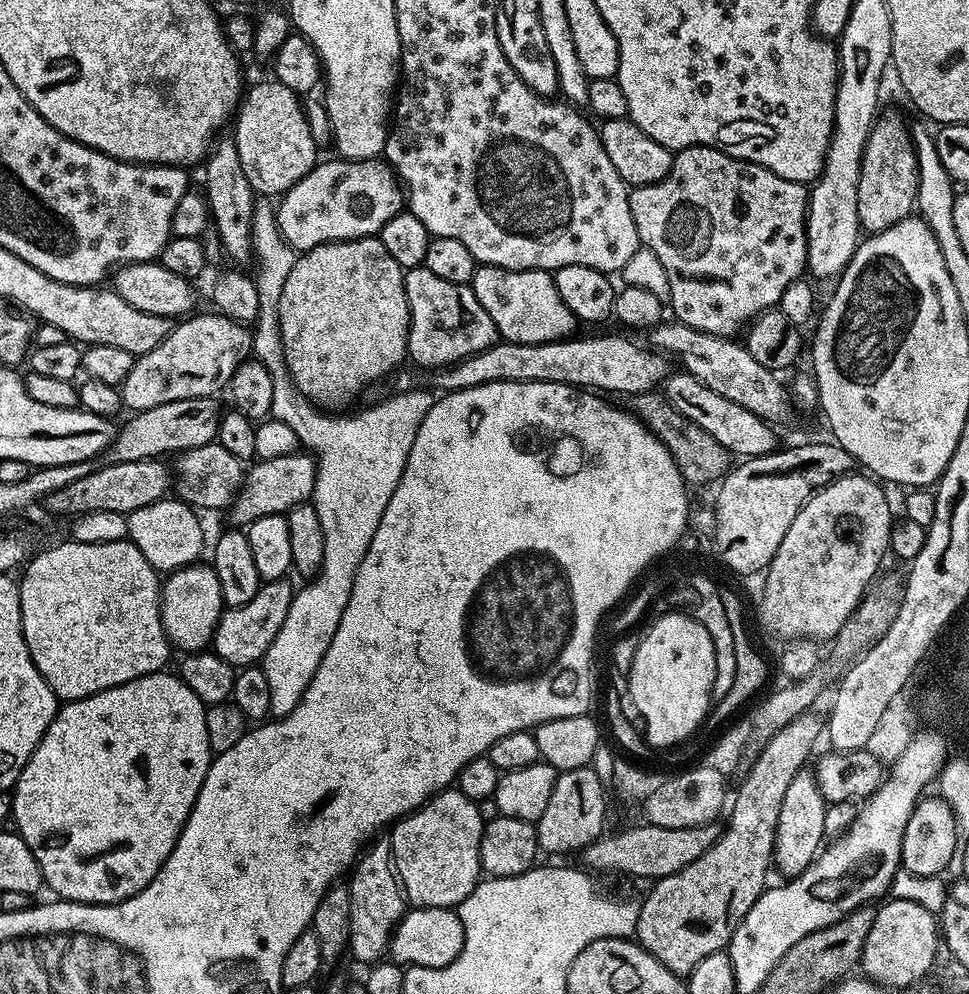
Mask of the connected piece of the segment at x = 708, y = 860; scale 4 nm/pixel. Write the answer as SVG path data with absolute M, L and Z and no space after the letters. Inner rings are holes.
M760 796L760 808L737 808L734 804L730 808L730 818L728 820L728 829L721 831L717 839L713 844L701 854L698 859L685 865L679 872L673 873L672 876L665 876L663 879L657 879L651 886L652 893L645 898L644 904L639 905L640 913L638 914L638 922L636 923L636 931L634 933L635 939L648 951L654 958L670 969L671 972L676 973L677 976L684 978L687 977L692 971L698 966L698 962L702 962L702 958L706 958L714 954L715 952L725 951L726 945L730 939L730 927L727 924L728 911L730 910L730 897L734 896L736 892L736 882L744 882L744 880L750 880L752 882L752 888L742 888L742 890L752 890L752 892L765 891L766 885L764 885L764 879L768 876L768 864L773 863L774 860L774 849L776 847L776 827L778 826L778 815L776 814L776 796Z

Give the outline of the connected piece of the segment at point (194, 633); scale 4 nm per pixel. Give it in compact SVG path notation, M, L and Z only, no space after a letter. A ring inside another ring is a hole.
M215 567L185 569L174 584L163 589L162 610L166 615L164 634L173 645L184 652L199 653L213 643L216 627L225 611L224 595L220 590L220 580L216 577Z

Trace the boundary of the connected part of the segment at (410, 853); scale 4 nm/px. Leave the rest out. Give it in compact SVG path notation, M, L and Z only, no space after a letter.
M449 786L436 793L427 804L395 821L390 828L392 867L394 875L413 909L455 909L471 894L482 879L480 839L484 833L485 817L480 817L477 803L460 793L459 787Z

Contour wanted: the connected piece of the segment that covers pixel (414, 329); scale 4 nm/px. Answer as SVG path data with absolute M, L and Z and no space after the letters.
M427 266L409 271L404 277L408 299L408 356L420 366L453 366L469 356L478 355L497 343L498 333L490 314L482 310L471 287L457 287L438 278Z

